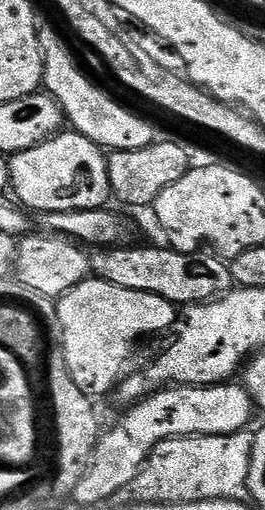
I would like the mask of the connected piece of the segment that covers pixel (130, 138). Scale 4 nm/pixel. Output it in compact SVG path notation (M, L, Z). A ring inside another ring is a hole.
M43 27L39 31L44 74L42 83L45 91L60 107L65 123L84 138L96 142L99 148L110 152L120 150L144 150L155 143L154 128L142 116L129 112L122 104L117 104L106 92L101 92L84 73L78 69L76 61L70 57L68 49L62 45L58 32L54 28Z

